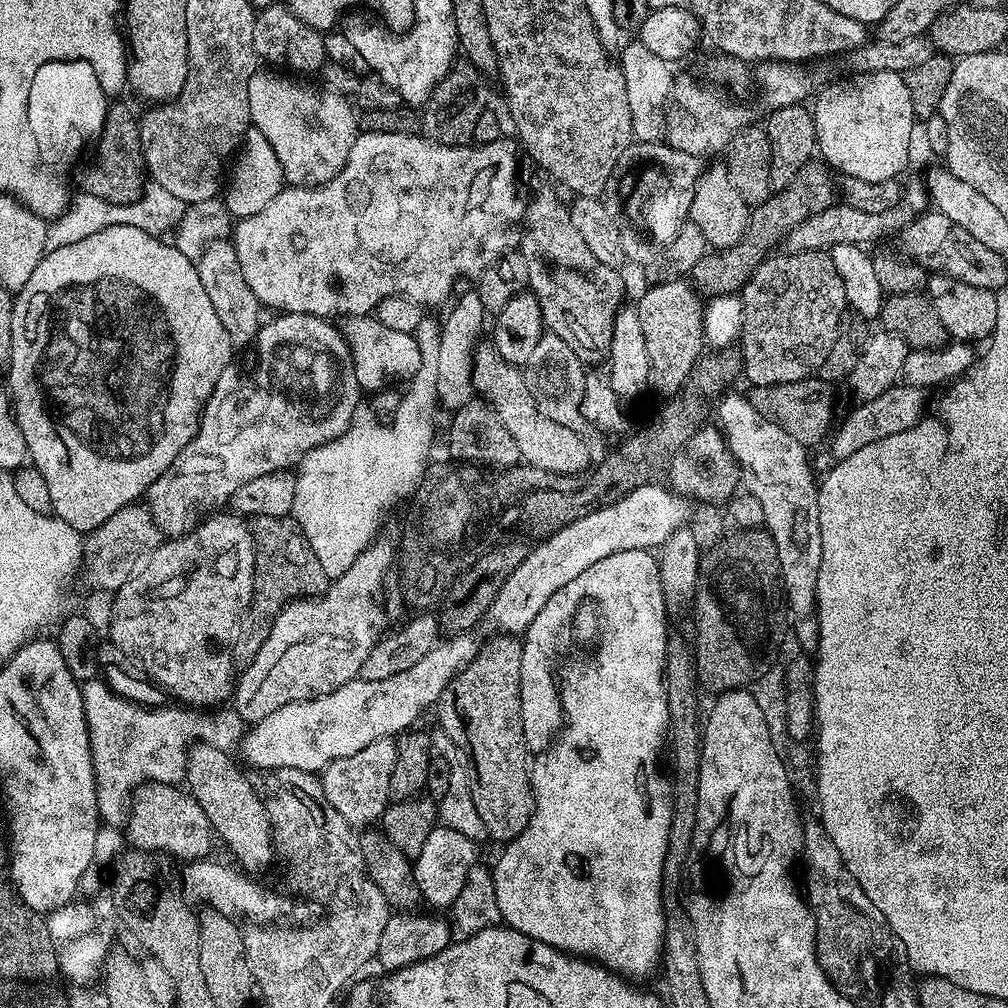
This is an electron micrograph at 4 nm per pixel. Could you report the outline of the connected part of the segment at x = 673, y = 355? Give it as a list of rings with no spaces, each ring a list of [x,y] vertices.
[[[687,279],[662,280],[651,286],[653,288],[648,288],[641,294],[640,301],[634,304],[634,309],[638,321],[641,322],[646,342],[651,387],[653,389],[656,387],[664,398],[671,398],[680,391],[688,375],[696,369],[705,351],[703,334],[705,305],[696,288]]]

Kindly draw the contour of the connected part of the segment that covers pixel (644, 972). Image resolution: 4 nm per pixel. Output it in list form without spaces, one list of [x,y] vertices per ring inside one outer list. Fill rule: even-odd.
[[[622,550],[618,554],[610,554],[610,558],[602,558],[602,562],[594,562],[594,566],[590,566],[590,570],[582,570],[582,574],[578,574],[578,578],[574,578],[574,582],[566,582],[566,586],[562,586],[562,590],[558,590],[558,594],[554,594],[554,598],[550,598],[550,602],[546,602],[546,606],[542,606],[542,610],[538,610],[538,618],[534,618],[534,622],[530,622],[527,632],[523,633],[520,705],[522,706],[522,730],[528,743],[528,751],[532,755],[530,760],[530,771],[532,773],[532,817],[526,826],[526,830],[522,830],[522,834],[518,834],[518,838],[509,840],[503,845],[504,853],[497,858],[496,868],[493,867],[491,869],[494,894],[496,895],[498,910],[500,911],[500,920],[507,927],[518,930],[538,942],[546,942],[546,946],[556,948],[560,952],[566,952],[573,958],[591,958],[595,963],[603,964],[604,967],[609,968],[617,976],[628,982],[640,982],[636,980],[644,980],[647,976],[655,977],[657,975],[660,967],[660,951],[664,941],[664,911],[660,906],[660,883],[662,882],[663,858],[666,857],[667,838],[670,834],[672,790],[669,781],[667,779],[664,781],[660,777],[660,772],[656,769],[656,763],[660,760],[660,747],[662,749],[665,747],[666,737],[669,735],[665,660],[668,656],[667,644],[670,631],[668,631],[668,612],[664,609],[664,606],[666,607],[666,599],[662,582],[660,581],[657,561],[657,557],[649,550]]]

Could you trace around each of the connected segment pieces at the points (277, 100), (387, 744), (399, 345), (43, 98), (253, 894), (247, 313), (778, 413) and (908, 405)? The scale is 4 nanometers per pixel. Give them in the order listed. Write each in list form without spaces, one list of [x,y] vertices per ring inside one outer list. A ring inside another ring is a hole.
[[[258,70],[250,78],[248,101],[252,115],[251,127],[266,134],[266,142],[274,146],[274,154],[278,154],[278,162],[282,162],[282,174],[291,187],[318,188],[321,184],[330,182],[330,178],[334,178],[342,170],[350,154],[350,146],[354,146],[358,135],[357,113],[345,97],[329,92],[323,86],[315,88],[312,84],[303,84],[300,81],[303,79],[293,78],[280,70],[268,71],[272,72]]]
[[[385,738],[378,742],[370,742],[370,746],[358,750],[358,754],[350,754],[346,758],[338,758],[330,762],[319,773],[320,785],[324,791],[324,799],[347,824],[353,829],[360,830],[365,826],[381,819],[385,808],[390,803],[388,795],[388,783],[390,782],[390,770],[394,770],[394,758],[396,757],[395,739]]]
[[[375,315],[349,316],[343,321],[342,331],[354,358],[354,374],[358,374],[358,382],[365,393],[375,394],[392,385],[400,386],[419,370],[424,360],[415,335],[389,330],[376,320]]]
[[[44,60],[42,67],[32,72],[32,80],[28,80],[28,96],[24,104],[24,120],[34,126],[44,124],[44,132],[36,132],[41,164],[66,172],[79,158],[80,151],[89,143],[88,148],[102,132],[109,105],[109,93],[102,90],[94,66]]]
[[[205,858],[185,863],[183,868],[182,891],[185,897],[192,902],[208,900],[207,907],[211,911],[227,916],[232,921],[239,921],[239,916],[245,916],[248,920],[256,920],[252,922],[260,926],[272,926],[278,921],[284,926],[304,926],[309,923],[307,903],[294,904],[290,900],[291,897],[284,898],[272,892],[267,893],[264,889],[258,888],[254,881],[243,880],[235,867],[227,868],[224,864],[215,864],[212,858]]]
[[[228,238],[210,242],[202,250],[195,265],[198,278],[202,278],[202,286],[210,297],[210,303],[214,305],[214,310],[218,310],[218,322],[222,322],[226,334],[230,334],[233,349],[240,350],[247,344],[249,347],[262,327],[262,319],[260,320],[262,305],[258,298],[254,298],[254,292],[250,290],[250,286],[246,286],[246,278],[242,278],[236,245]]]
[[[809,378],[778,386],[753,387],[752,392],[747,393],[747,398],[754,410],[758,410],[758,414],[762,414],[762,418],[768,420],[769,425],[805,446],[813,446],[812,444],[818,443],[820,439],[823,441],[834,428],[832,411],[836,408],[836,396],[832,393],[832,388],[833,385],[829,381]]]
[[[900,382],[886,390],[884,394],[879,394],[878,398],[857,403],[857,408],[841,424],[839,421],[834,435],[827,441],[831,459],[845,460],[850,458],[850,454],[862,450],[862,446],[870,446],[870,442],[879,442],[881,438],[890,438],[890,434],[902,434],[902,430],[910,430],[910,426],[923,420],[926,415],[924,396],[925,389]]]

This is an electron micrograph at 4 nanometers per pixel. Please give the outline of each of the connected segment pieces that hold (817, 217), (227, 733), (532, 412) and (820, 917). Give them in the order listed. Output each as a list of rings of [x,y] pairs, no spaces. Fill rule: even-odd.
[[[923,179],[912,180],[903,185],[900,194],[900,203],[892,208],[882,210],[882,214],[866,214],[866,210],[854,210],[854,206],[843,202],[832,203],[831,206],[806,218],[801,225],[795,226],[785,236],[782,248],[788,254],[816,254],[821,250],[831,250],[835,244],[859,244],[869,246],[883,236],[899,233],[917,216],[929,211],[928,185]]]
[[[97,678],[95,680],[83,681],[81,690],[82,706],[84,707],[84,718],[86,720],[86,726],[88,727],[88,741],[90,742],[90,750],[92,751],[92,765],[94,766],[94,778],[96,779],[96,809],[99,812],[101,821],[108,826],[121,827],[127,819],[127,809],[130,804],[130,797],[141,784],[173,784],[179,785],[181,781],[185,779],[186,769],[188,764],[188,743],[191,740],[205,740],[208,744],[213,744],[216,748],[232,748],[235,749],[239,745],[240,741],[244,738],[246,731],[246,725],[244,719],[238,715],[234,710],[228,710],[228,712],[220,712],[216,717],[208,716],[212,714],[201,715],[199,711],[189,710],[184,706],[175,706],[176,708],[168,708],[169,706],[141,706],[131,700],[127,700],[125,696],[120,696],[116,692],[112,691],[103,679]]]
[[[490,342],[476,345],[472,358],[473,393],[492,408],[502,426],[506,426],[510,438],[518,442],[521,461],[529,468],[541,468],[547,472],[569,472],[571,476],[587,473],[593,463],[587,442],[579,436],[576,428],[562,426],[536,409],[534,398],[530,398],[530,383],[525,373],[523,376],[520,372],[523,371],[506,362]]]
[[[809,819],[804,825],[804,846],[802,849],[802,868],[809,872],[806,903],[816,917],[816,957],[833,984],[842,985],[844,995],[853,998],[868,996],[876,984],[880,972],[874,965],[868,964],[860,972],[860,960],[873,956],[881,960],[886,967],[892,968],[898,960],[898,941],[893,936],[882,914],[866,898],[862,886],[846,870],[840,860],[838,846],[830,842],[824,825],[819,819]],[[816,860],[833,860],[836,864],[816,864]],[[832,952],[832,956],[830,953]],[[844,983],[844,984],[843,984]]]

